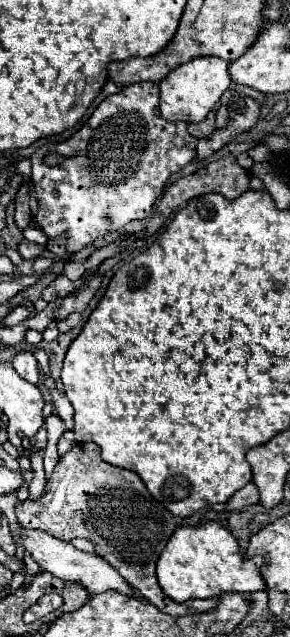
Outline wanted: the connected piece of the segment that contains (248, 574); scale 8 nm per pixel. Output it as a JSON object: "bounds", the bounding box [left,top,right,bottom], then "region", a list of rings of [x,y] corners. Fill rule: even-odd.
{"bounds":[156,523,266,603],"region":[[[206,523],[200,527],[178,527],[174,531],[156,563],[156,577],[162,591],[172,601],[184,603],[188,599],[208,599],[222,593],[264,591],[266,583],[260,575],[262,565],[262,557],[244,559],[236,539],[220,523]]]}

